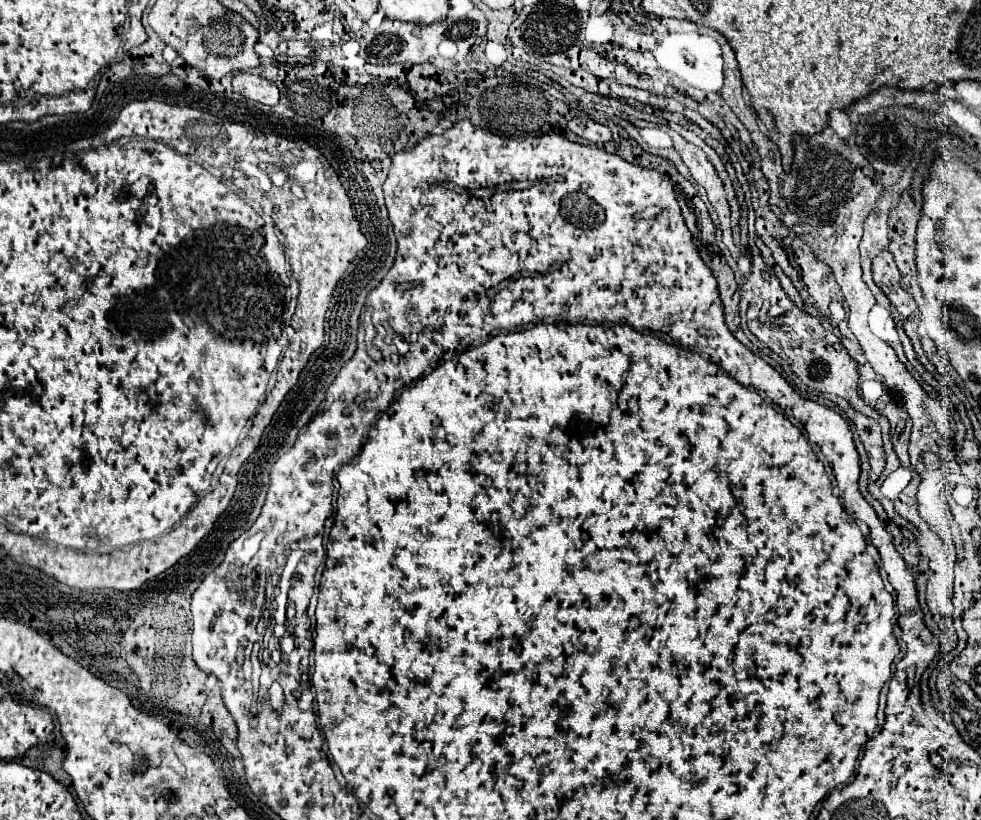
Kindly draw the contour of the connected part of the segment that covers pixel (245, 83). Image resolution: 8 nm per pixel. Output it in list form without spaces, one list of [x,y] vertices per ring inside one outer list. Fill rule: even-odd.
[[[236,73],[232,79],[232,89],[262,105],[276,105],[280,97],[276,83],[254,73]]]

